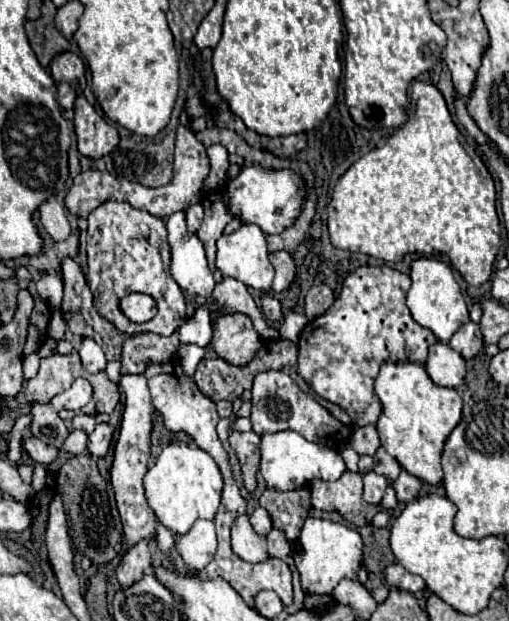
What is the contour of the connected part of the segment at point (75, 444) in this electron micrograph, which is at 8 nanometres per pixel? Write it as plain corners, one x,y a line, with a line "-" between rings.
73,429
63,445
63,451
71,453
71,455
79,455
79,453
85,453
87,451
87,439
89,435
83,431
83,429

